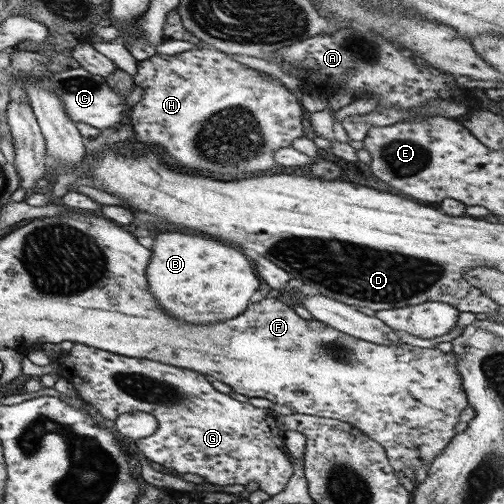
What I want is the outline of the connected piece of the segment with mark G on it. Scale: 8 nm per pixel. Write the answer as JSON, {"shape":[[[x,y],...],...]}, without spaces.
{"shape":[[[73,343],[69,350],[62,350],[60,357],[58,358],[58,371],[61,378],[65,378],[69,384],[73,384],[73,388],[76,390],[76,396],[82,401],[89,403],[98,414],[106,418],[107,420],[115,420],[119,414],[125,412],[146,412],[155,417],[156,429],[145,438],[137,438],[134,440],[134,444],[137,450],[141,451],[141,454],[145,456],[145,459],[151,462],[157,463],[168,470],[172,470],[178,475],[192,474],[199,476],[203,479],[203,482],[209,484],[217,484],[217,486],[227,486],[227,484],[241,484],[246,486],[249,483],[258,484],[258,490],[263,491],[271,498],[276,496],[278,492],[283,490],[285,483],[293,474],[293,470],[288,458],[288,447],[285,443],[284,432],[277,428],[274,422],[274,414],[269,408],[257,408],[246,402],[239,402],[231,396],[223,393],[219,393],[215,388],[211,387],[211,379],[202,375],[199,372],[189,370],[188,368],[179,368],[170,364],[163,364],[154,360],[147,360],[146,358],[121,356],[120,354],[113,354],[110,352],[102,351],[101,349],[91,348],[90,346]]]}

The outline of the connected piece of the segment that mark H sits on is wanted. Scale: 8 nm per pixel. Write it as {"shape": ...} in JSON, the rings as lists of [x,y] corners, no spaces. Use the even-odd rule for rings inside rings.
{"shape":[[[205,46],[202,49],[190,49],[175,55],[166,56],[165,54],[155,53],[147,60],[137,61],[136,74],[133,77],[134,84],[142,89],[142,95],[139,102],[130,109],[130,123],[123,133],[123,136],[133,142],[143,142],[148,146],[155,146],[158,151],[163,150],[163,154],[167,154],[167,158],[171,158],[171,160],[167,160],[167,162],[177,164],[177,166],[181,166],[181,168],[185,168],[185,170],[193,170],[193,172],[203,172],[203,170],[207,170],[205,174],[209,174],[209,176],[213,176],[213,178],[217,178],[217,180],[237,180],[237,178],[251,177],[275,166],[276,162],[272,159],[272,154],[278,148],[285,148],[287,145],[291,145],[291,141],[295,140],[295,138],[306,135],[300,123],[302,118],[301,114],[303,114],[302,107],[295,99],[295,96],[293,96],[279,80],[260,71],[251,69],[248,65],[232,60],[231,55],[219,52],[216,48],[211,46]]]}

